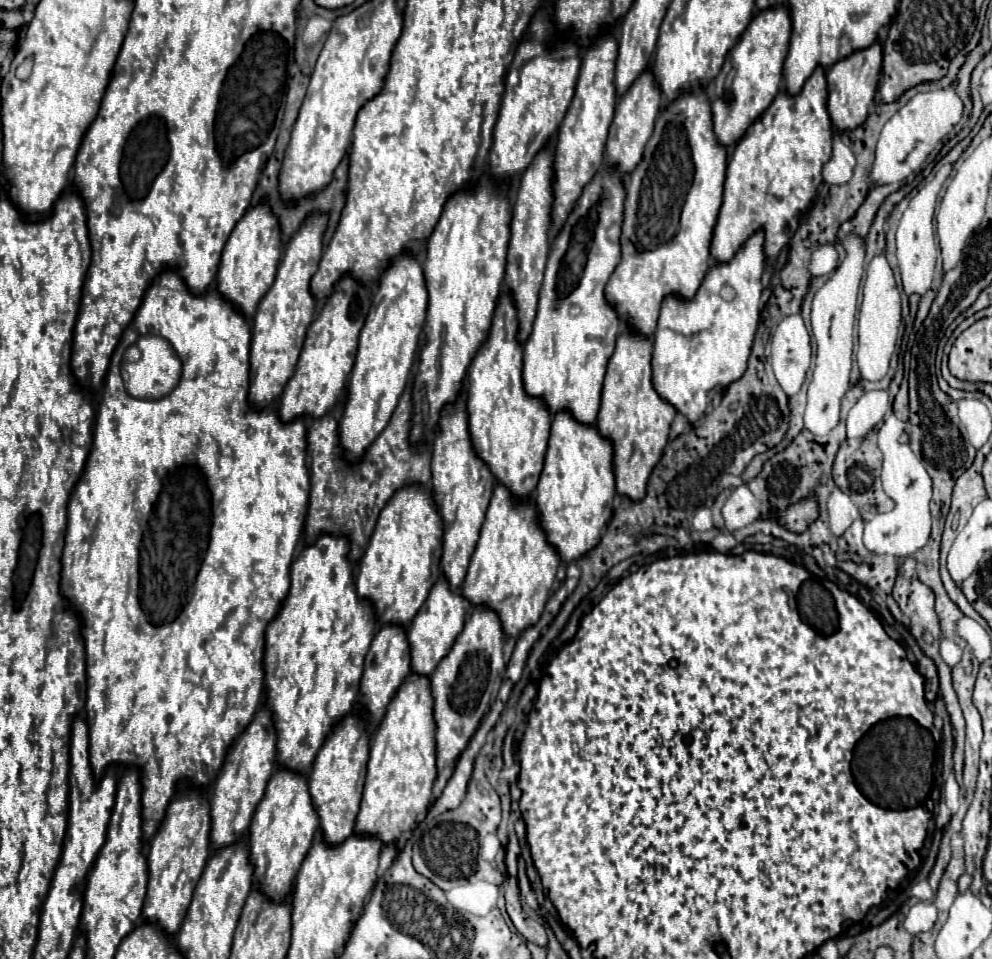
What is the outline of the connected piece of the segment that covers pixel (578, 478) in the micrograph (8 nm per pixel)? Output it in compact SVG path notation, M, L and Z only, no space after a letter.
M557 411L551 423L551 437L541 471L535 503L539 507L541 525L549 541L561 553L561 561L571 563L595 547L613 515L615 475L613 445L605 439L597 425L585 425L573 419L569 411Z

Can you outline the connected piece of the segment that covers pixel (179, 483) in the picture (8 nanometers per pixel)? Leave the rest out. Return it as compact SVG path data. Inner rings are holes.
M163 271L159 273L151 285L147 287L145 295L143 295L143 301L133 317L133 321L127 325L127 329L123 331L123 337L119 341L119 345L115 347L113 351L113 357L111 357L111 363L109 363L109 371L105 375L105 383L103 383L103 391L101 391L101 403L99 403L99 413L97 413L97 423L95 423L95 433L93 433L93 443L91 443L91 449L89 449L89 455L87 455L87 461L85 461L85 469L79 477L79 481L75 483L75 489L71 493L71 499L69 499L69 507L67 507L67 537L65 537L65 549L63 549L63 573L61 573L61 589L63 589L63 595L71 601L71 605L75 607L75 611L81 615L83 619L83 639L85 639L85 651L87 651L87 703L85 703L85 713L87 713L87 725L89 725L89 755L91 755L91 767L93 767L93 773L95 777L101 777L105 773L105 769L113 763L117 763L121 769L125 767L139 767L141 769L141 785L143 785L143 831L145 831L145 839L149 839L151 835L155 835L163 815L165 815L165 809L169 805L169 801L175 797L175 787L177 787L177 781L181 779L189 779L193 787L209 787L213 783L213 779L217 777L217 771L221 769L221 763L225 759L225 751L229 751L229 743L233 743L233 739L245 729L245 723L249 723L249 719L253 719L257 707L261 705L261 695L263 695L263 683L265 683L265 671L263 671L263 651L265 651L265 627L269 625L269 621L277 615L283 599L287 597L289 593L289 567L293 563L293 557L295 557L295 549L297 549L297 543L299 543L299 537L301 537L301 531L303 531L303 523L305 523L305 515L307 515L307 503L309 503L309 469L307 469L307 455L305 455L305 419L303 417L297 417L289 423L281 421L277 411L273 407L263 407L263 409L255 409L249 399L247 399L247 393L249 393L249 347L251 347L251 323L249 319L229 301L225 299L215 287L207 289L203 295L193 295L187 287L185 287L185 281L181 279L179 273L175 271ZM139 333L157 333L157 335L163 335L165 333L165 339L173 345L173 349L179 353L179 359L183 363L183 373L181 373L181 381L179 385L173 389L171 395L163 397L163 399L157 399L157 401L145 401L145 399L135 399L135 397L129 397L127 391L123 389L123 381L121 381L121 375L119 375L119 361L125 353L125 349L135 343L139 339ZM173 543L179 543L179 555L173 547Z

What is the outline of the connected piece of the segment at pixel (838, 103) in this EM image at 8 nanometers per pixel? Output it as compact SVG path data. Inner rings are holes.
M875 41L869 47L865 47L861 51L853 51L851 55L839 59L837 63L833 63L827 69L827 85L829 85L827 109L829 109L831 123L837 129L837 133L845 131L845 129L855 129L867 119L869 105L873 105L875 91L877 91L879 79L881 79L881 61L883 61L881 43Z

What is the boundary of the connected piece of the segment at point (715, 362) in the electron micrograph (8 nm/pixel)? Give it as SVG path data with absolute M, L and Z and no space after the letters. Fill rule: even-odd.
M755 231L733 255L727 263L713 263L705 273L697 293L693 299L683 299L677 295L667 295L661 301L657 329L653 333L653 383L657 393L669 401L677 411L681 411L689 423L697 423L705 415L707 403L713 399L715 393L725 391L727 385L737 381L747 367L747 359L751 353L753 337L759 325L759 301L761 301L761 283L759 277L765 271L765 251L763 251L763 231ZM723 287L731 287L735 297L725 301L721 297Z

